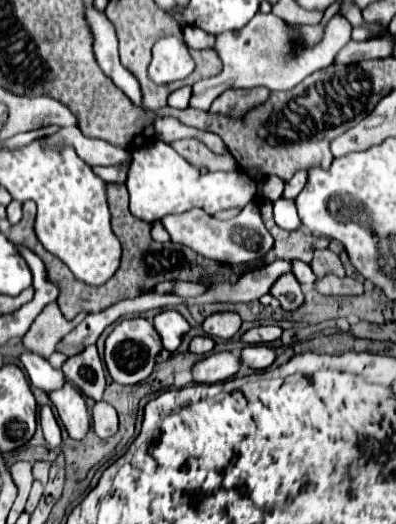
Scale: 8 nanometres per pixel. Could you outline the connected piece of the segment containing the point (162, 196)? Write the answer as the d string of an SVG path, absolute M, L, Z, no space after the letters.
M161 139L147 143L133 151L133 161L129 167L127 183L129 187L129 209L137 219L159 221L165 215L185 213L193 207L201 207L209 215L215 215L225 209L243 209L257 195L257 183L241 171L233 173L201 173L199 167L193 167L185 157L177 155L173 147Z

